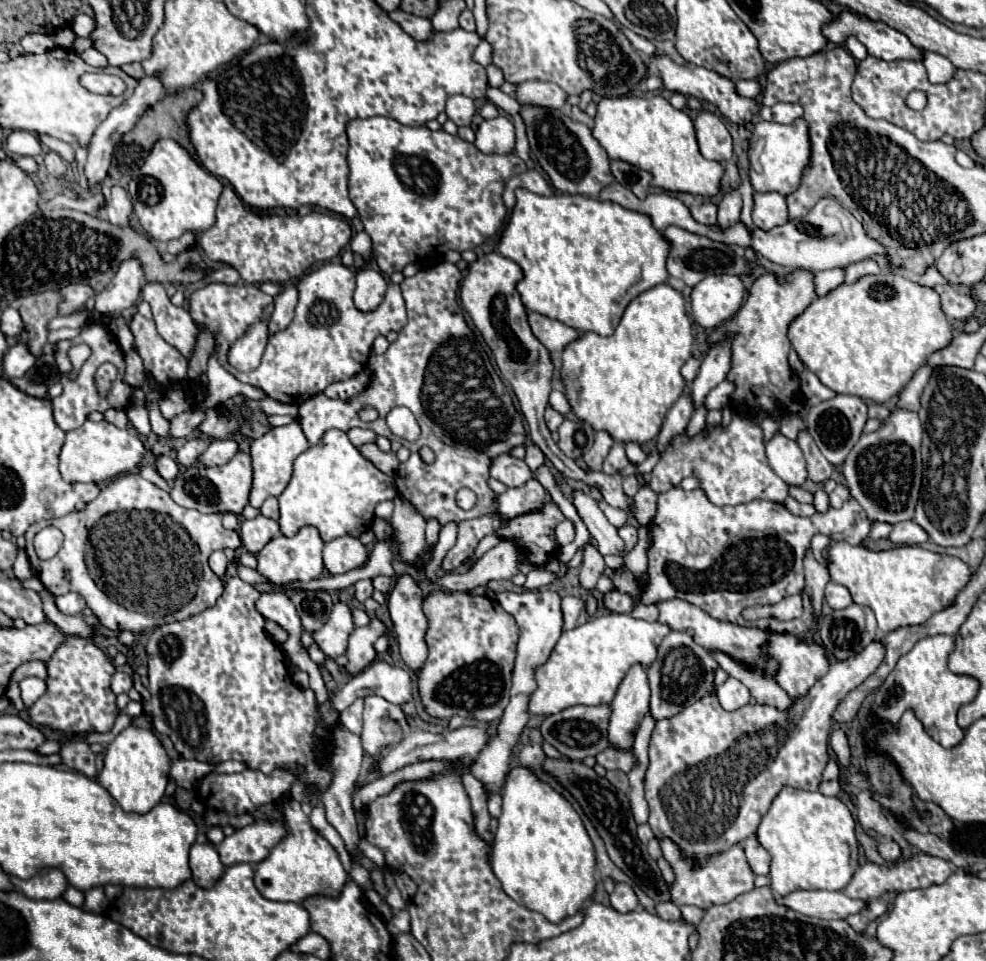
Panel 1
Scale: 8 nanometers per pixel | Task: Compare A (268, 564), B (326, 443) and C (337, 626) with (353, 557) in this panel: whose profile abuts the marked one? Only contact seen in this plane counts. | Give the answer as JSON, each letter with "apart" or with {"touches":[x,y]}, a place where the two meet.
{"A":{"touches":[321,556]},"B":{"touches":[342,537]},"C":"apart"}

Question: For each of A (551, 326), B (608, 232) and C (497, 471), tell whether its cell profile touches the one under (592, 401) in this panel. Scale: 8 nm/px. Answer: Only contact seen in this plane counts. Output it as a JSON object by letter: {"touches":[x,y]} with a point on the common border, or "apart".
{"A":{"touches":[571,342]},"B":{"touches":[622,313]},"C":"apart"}

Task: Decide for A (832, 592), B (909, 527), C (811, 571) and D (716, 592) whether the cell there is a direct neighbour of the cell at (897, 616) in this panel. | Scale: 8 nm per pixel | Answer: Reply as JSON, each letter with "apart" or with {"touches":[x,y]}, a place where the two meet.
{"A":{"touches":[845,587]},"B":{"touches":[910,544]},"C":{"touches":[828,573]},"D":{"touches":[847,542]}}

